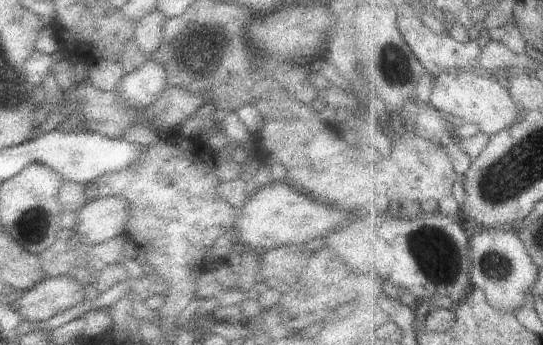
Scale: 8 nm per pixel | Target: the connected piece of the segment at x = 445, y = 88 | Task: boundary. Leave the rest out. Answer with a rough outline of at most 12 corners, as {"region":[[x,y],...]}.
{"region":[[450,69],[431,106],[497,134],[522,109],[499,78]]}

